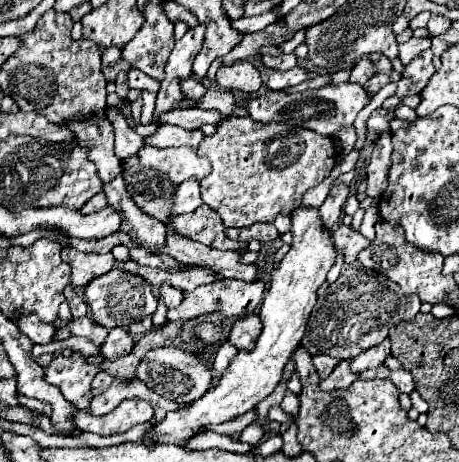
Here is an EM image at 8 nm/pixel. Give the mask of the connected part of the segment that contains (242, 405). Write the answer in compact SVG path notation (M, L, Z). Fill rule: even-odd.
M298 207L292 213L292 235L294 241L290 245L290 251L272 271L272 283L260 307L262 333L256 341L256 347L250 353L238 351L236 359L232 359L228 371L222 375L216 387L208 389L190 407L182 407L182 411L168 413L164 421L154 423L154 437L144 439L144 443L152 445L162 441L162 443L182 445L206 425L224 423L238 415L244 415L274 391L276 381L280 381L282 377L284 365L288 363L294 347L304 337L304 327L316 303L316 291L326 281L326 273L330 271L336 259L332 237L322 229L318 209Z

